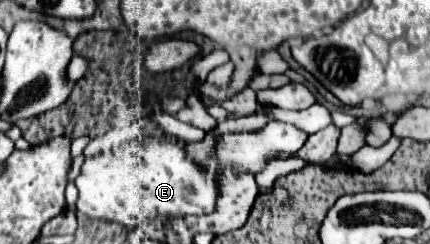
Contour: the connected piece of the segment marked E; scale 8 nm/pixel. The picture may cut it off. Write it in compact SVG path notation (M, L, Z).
M172 135L142 137L126 141L114 151L98 153L82 163L74 183L80 191L78 211L126 227L138 227L144 219L152 217L210 215L216 211L216 199L220 195L218 175L192 161L182 141Z

